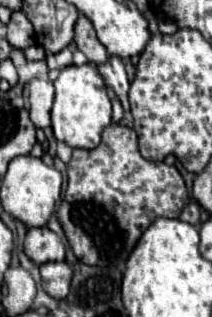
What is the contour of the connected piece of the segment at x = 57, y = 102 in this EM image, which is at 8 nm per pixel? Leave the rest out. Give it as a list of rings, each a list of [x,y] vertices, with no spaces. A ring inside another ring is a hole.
[[[86,63],[82,67],[70,65],[64,67],[54,81],[56,87],[56,97],[54,97],[54,107],[52,107],[52,129],[54,137],[58,141],[64,141],[70,147],[82,147],[82,149],[92,149],[100,143],[102,131],[110,125],[112,117],[112,105],[110,97],[106,93],[106,85],[96,69],[96,65]]]

